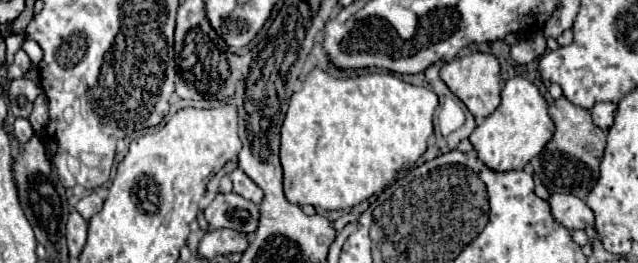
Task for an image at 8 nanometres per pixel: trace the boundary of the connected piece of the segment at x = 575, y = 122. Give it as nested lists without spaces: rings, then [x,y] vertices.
[[[565,97],[555,99],[553,105],[549,105],[549,115],[555,123],[555,133],[545,149],[531,159],[535,175],[551,193],[569,193],[585,201],[599,179],[607,133],[591,121],[591,113],[587,109],[573,105]]]

